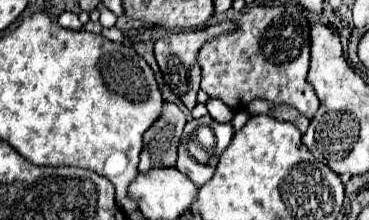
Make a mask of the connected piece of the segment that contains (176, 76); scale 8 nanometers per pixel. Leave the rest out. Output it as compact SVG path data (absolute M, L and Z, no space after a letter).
M226 21L226 23L216 23L216 25L208 25L206 29L196 29L196 31L182 31L182 33L168 33L166 37L158 39L154 45L154 55L156 61L160 65L160 71L164 75L166 85L172 89L172 93L176 93L180 97L180 101L184 103L184 107L188 111L194 109L196 105L196 93L200 89L200 65L196 63L198 51L200 47L208 41L214 39L216 35L222 35L226 31L232 31L234 23Z

